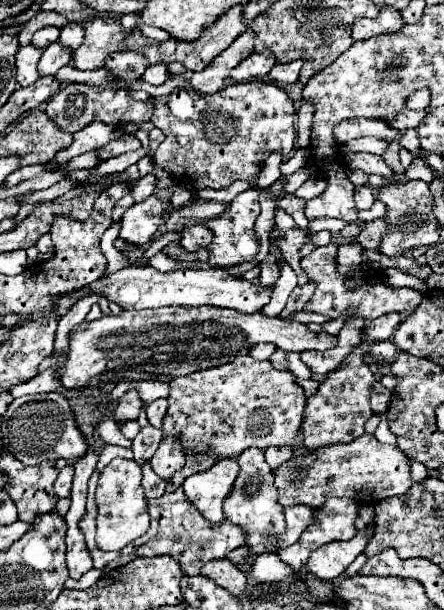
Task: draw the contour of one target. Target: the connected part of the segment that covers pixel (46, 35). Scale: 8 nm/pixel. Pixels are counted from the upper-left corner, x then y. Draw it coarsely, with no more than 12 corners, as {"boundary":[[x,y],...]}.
{"boundary":[[43,27],[33,35],[33,45],[45,49],[59,39],[59,27]]}

